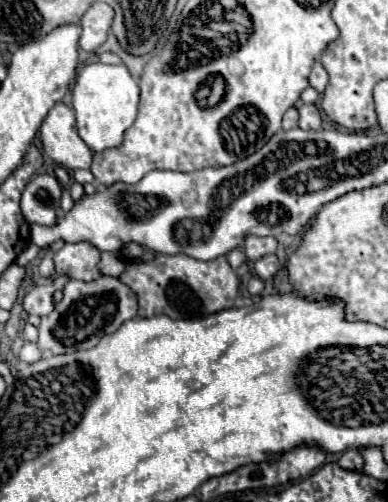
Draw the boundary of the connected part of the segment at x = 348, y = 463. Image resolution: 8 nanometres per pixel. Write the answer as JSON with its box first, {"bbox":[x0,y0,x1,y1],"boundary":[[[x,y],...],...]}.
{"bbox":[337,449,363,471],"boundary":[[[347,449],[339,461],[337,461],[343,469],[349,469],[349,471],[361,471],[363,469],[363,457],[357,449]]]}

